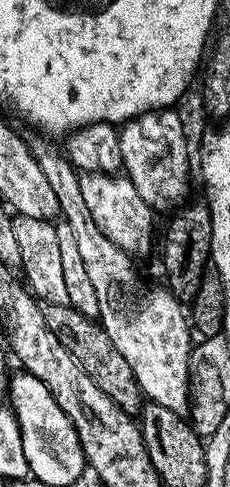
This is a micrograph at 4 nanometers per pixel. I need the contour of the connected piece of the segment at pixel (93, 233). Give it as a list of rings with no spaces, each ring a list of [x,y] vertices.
[[[41,133],[28,136],[29,152],[39,161],[39,169],[47,173],[47,181],[51,181],[51,189],[55,189],[55,197],[59,197],[61,215],[64,222],[71,225],[71,233],[75,233],[75,242],[79,245],[79,254],[83,256],[83,269],[87,269],[87,277],[91,281],[91,289],[95,297],[99,297],[101,314],[99,322],[107,337],[111,337],[111,345],[123,353],[127,365],[131,365],[131,373],[141,387],[142,396],[150,403],[158,403],[167,409],[178,413],[185,413],[191,407],[191,372],[189,358],[193,356],[195,335],[191,330],[191,319],[186,308],[164,286],[144,287],[137,271],[133,268],[134,261],[128,251],[124,251],[115,242],[109,240],[95,225],[86,202],[83,201],[78,172],[74,164],[56,147],[52,138]]]

